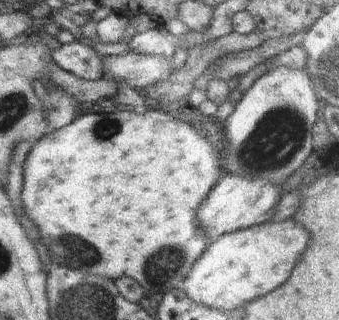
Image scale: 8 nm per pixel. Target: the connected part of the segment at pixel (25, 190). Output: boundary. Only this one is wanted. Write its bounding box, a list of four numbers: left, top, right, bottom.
[21,110,222,296]

